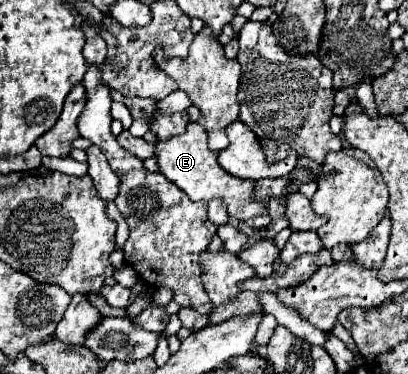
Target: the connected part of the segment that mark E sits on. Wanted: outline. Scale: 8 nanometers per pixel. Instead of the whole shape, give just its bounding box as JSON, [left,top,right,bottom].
[156,123,268,221]

